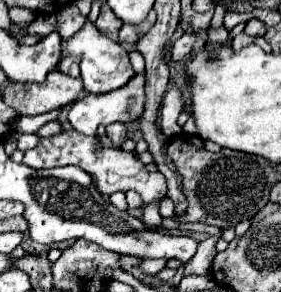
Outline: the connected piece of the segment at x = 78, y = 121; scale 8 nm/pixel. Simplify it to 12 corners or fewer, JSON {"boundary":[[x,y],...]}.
{"boundary":[[146,74],[106,94],[78,98],[68,120],[94,136],[112,122],[138,124]]}

